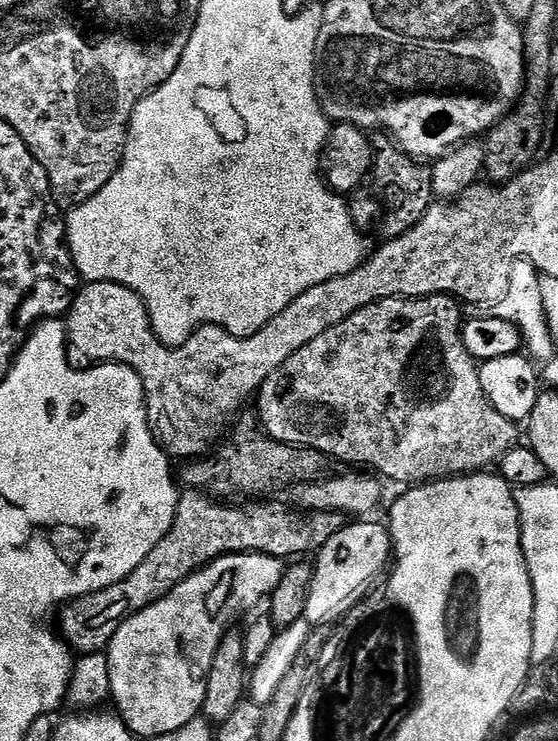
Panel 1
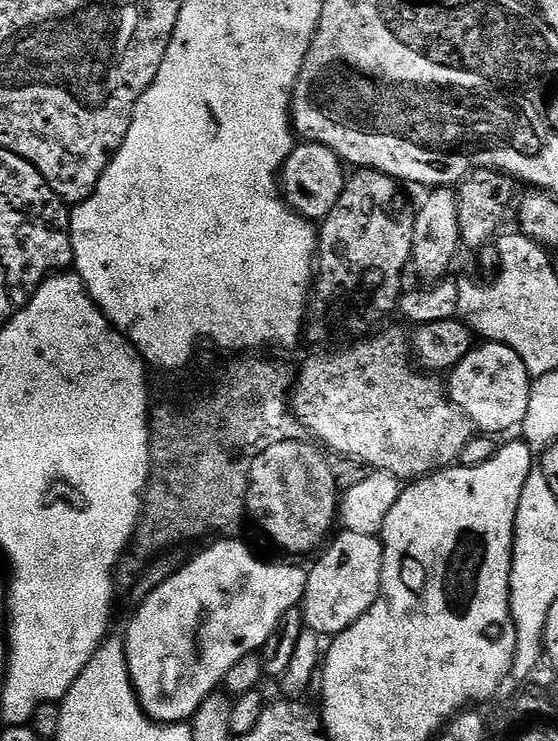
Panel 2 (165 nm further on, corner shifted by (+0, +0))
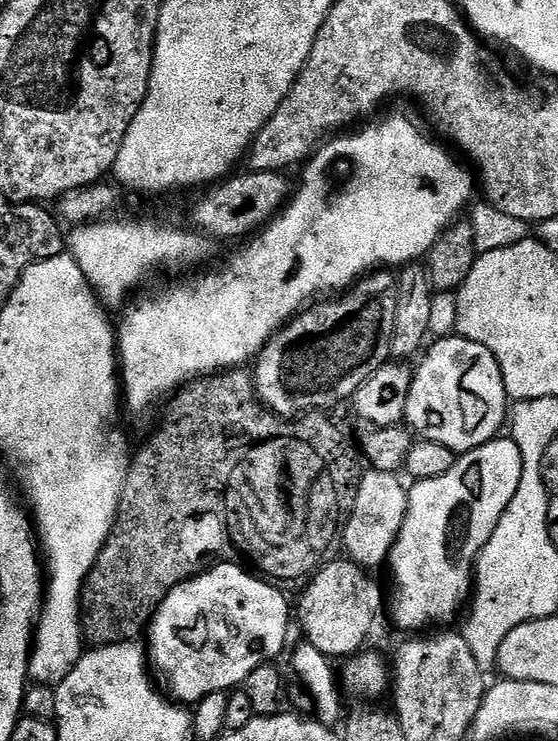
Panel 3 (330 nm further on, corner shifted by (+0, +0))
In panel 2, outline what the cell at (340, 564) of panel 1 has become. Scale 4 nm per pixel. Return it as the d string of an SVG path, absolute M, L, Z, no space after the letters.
M341 531L339 535L336 541L333 539L323 549L324 557L310 568L302 601L307 631L315 632L321 638L334 637L358 622L380 593L384 547L379 539L346 531Z

